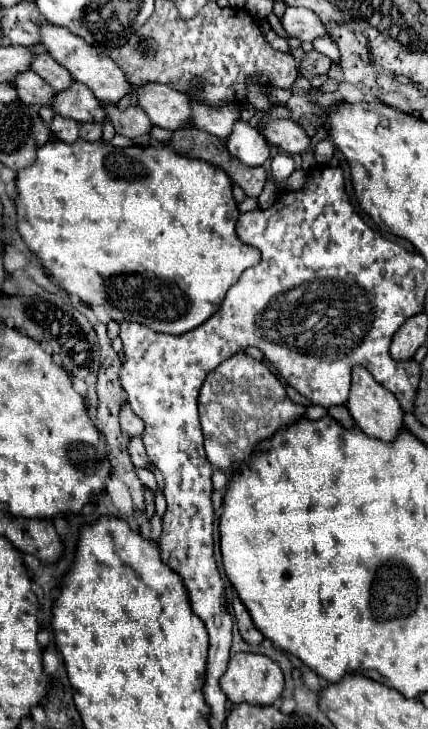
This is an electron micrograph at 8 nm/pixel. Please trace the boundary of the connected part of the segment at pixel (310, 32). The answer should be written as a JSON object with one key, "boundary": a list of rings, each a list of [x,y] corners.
{"boundary":[[[287,7],[287,11],[281,17],[281,25],[287,31],[287,35],[297,37],[301,41],[313,41],[315,37],[327,35],[319,17],[305,7]]]}

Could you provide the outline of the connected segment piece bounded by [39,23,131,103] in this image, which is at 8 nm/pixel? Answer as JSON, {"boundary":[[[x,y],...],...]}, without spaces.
{"boundary":[[[41,23],[39,27],[39,43],[49,51],[49,55],[61,63],[73,77],[73,81],[79,81],[91,89],[91,93],[101,101],[101,103],[117,103],[127,91],[129,91],[129,81],[119,69],[119,65],[101,49],[85,43],[81,37],[73,35],[65,27],[57,27],[53,23]]]}

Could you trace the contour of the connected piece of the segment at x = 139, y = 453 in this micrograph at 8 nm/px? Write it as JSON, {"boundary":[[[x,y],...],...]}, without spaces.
{"boundary":[[[131,437],[131,441],[129,441],[129,457],[131,457],[131,461],[133,461],[133,465],[137,465],[137,467],[149,467],[149,459],[147,459],[147,453],[145,453],[145,447],[143,447],[143,443],[141,443],[141,439],[139,437]]]}

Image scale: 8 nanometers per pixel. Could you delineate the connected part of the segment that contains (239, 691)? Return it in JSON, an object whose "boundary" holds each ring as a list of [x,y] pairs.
{"boundary":[[[235,653],[229,659],[229,667],[225,675],[219,681],[221,691],[227,695],[229,701],[233,703],[255,703],[255,705],[273,705],[279,701],[281,691],[285,687],[283,673],[275,661],[271,661],[265,655],[259,653]]]}

